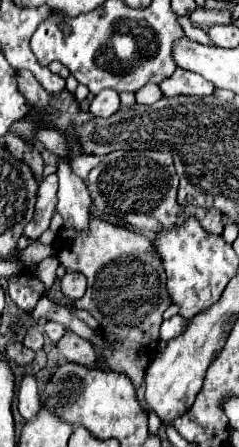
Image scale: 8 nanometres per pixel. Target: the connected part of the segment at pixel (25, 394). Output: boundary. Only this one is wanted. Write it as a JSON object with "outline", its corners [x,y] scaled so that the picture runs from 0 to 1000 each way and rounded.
{"outline":[[[100,843],[75,875],[75,919],[84,928],[126,942],[151,937],[167,924],[167,897],[159,897],[159,852],[142,843]]]}

